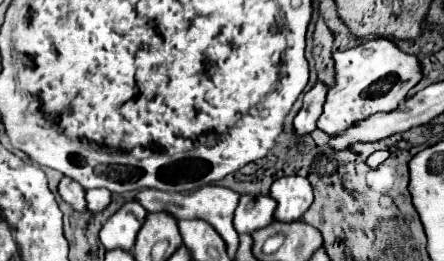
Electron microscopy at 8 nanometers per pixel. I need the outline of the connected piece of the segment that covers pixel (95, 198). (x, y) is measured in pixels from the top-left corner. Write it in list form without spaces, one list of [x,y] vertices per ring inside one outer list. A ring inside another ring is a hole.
[[[90,188],[86,190],[86,204],[90,212],[100,212],[110,204],[110,192],[106,188]]]

